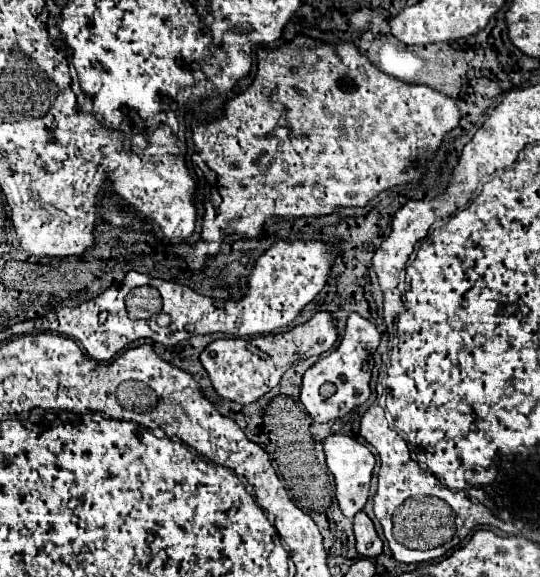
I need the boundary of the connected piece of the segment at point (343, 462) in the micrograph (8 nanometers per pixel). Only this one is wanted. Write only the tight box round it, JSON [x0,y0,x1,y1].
[324,433,374,517]

